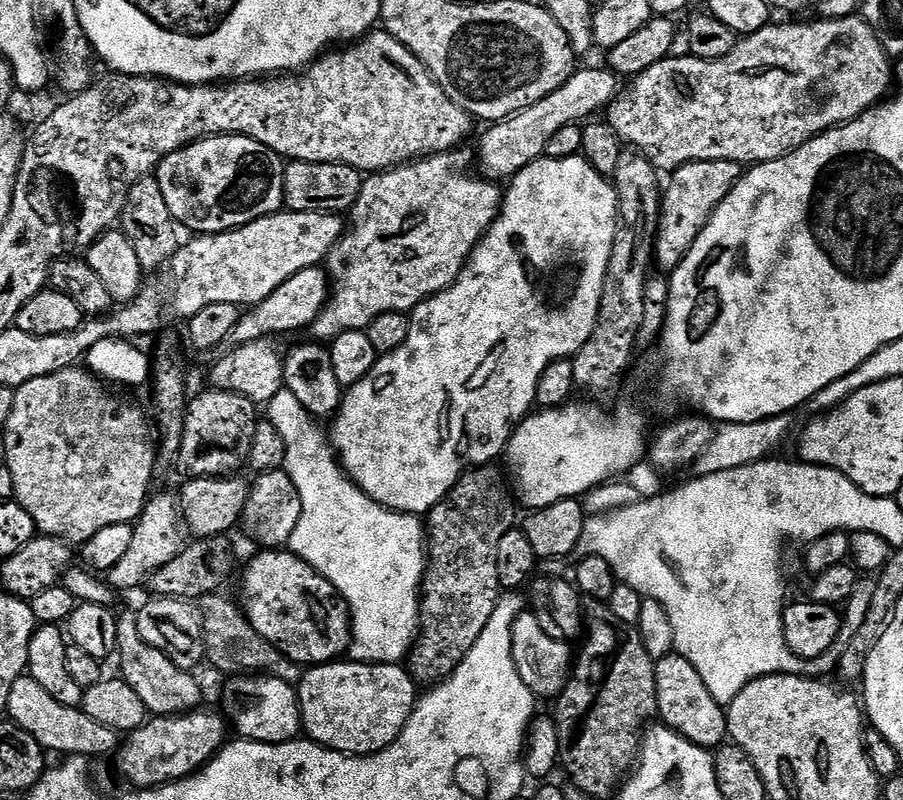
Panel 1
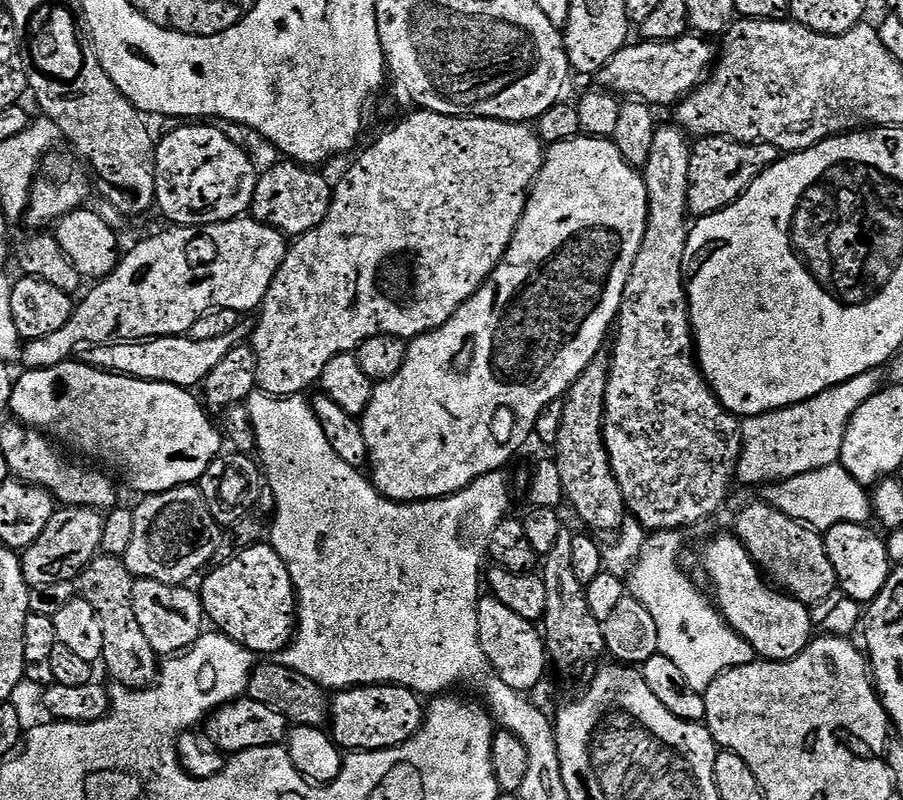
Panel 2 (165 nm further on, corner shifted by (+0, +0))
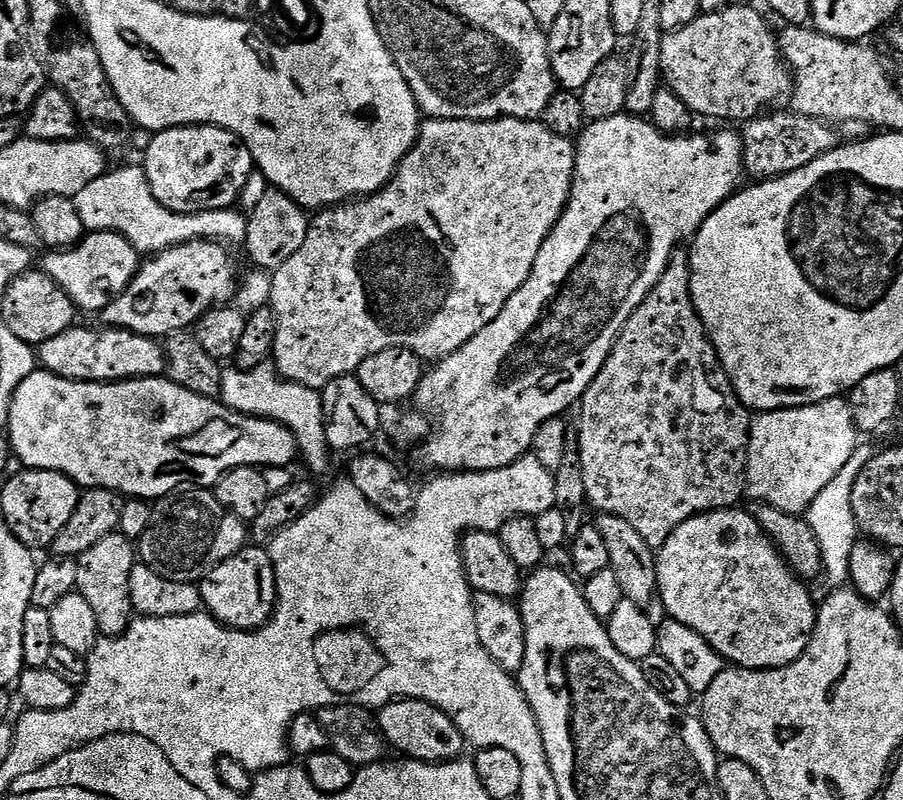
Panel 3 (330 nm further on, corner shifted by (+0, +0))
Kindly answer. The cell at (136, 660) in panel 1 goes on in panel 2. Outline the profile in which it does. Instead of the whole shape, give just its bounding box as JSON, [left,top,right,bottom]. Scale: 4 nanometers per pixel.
[82,555,158,690]

